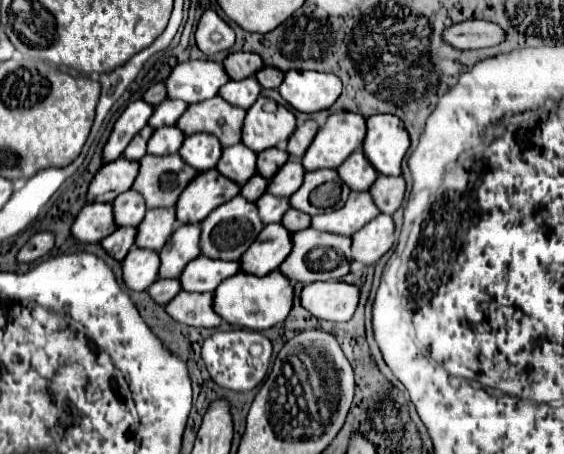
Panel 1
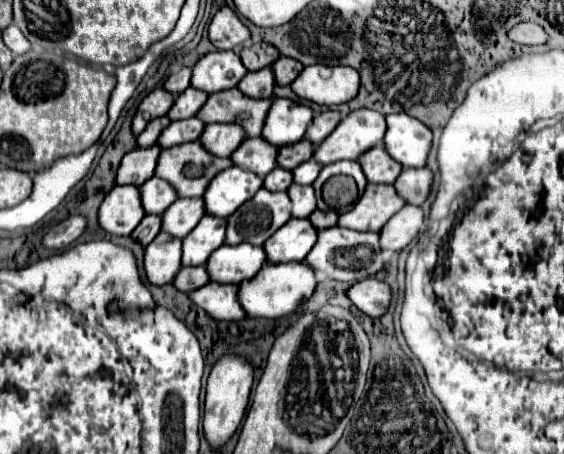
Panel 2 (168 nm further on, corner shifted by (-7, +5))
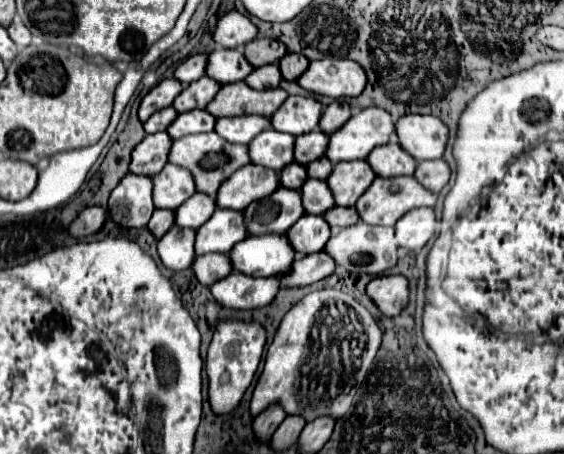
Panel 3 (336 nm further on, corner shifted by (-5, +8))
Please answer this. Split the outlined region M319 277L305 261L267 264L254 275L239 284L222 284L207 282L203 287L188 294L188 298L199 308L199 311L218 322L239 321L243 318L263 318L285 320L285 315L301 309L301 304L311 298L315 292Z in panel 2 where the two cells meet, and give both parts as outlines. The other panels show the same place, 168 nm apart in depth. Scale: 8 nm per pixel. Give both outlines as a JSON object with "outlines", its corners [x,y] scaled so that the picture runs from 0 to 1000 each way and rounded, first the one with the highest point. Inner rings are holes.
{"outlines":[[[[516,575],[511,579],[473,581],[450,606],[450,612],[433,615],[422,626],[418,656],[426,667],[436,700],[466,700],[505,705],[505,694],[534,681],[534,670],[551,656],[559,643],[566,610],[541,575]]],[[[367,621],[360,632],[333,648],[333,656],[353,678],[353,685],[387,709],[424,707],[436,700],[418,656],[422,626]]]]}

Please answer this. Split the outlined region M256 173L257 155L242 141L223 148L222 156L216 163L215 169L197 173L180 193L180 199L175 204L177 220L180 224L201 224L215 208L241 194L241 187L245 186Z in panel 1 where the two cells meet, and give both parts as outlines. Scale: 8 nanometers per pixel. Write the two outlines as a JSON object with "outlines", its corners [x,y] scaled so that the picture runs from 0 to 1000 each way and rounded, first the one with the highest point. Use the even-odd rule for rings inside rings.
{"outlines":[[[[426,311],[422,317],[395,326],[381,374],[388,374],[394,385],[402,388],[426,412],[434,410],[456,381],[456,341]]],[[[374,372],[353,379],[319,425],[319,438],[310,449],[314,485],[319,493],[356,493],[381,458],[415,438],[422,427],[427,427],[426,407],[406,396],[388,374]]]]}

